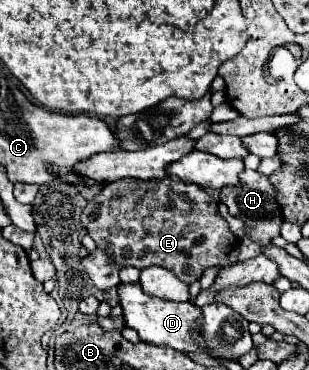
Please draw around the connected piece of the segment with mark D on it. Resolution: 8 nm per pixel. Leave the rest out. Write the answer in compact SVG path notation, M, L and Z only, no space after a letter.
M121 284L119 286L119 304L123 306L123 318L125 326L139 332L139 338L153 346L163 348L175 348L183 352L197 352L207 354L205 348L197 348L197 342L193 340L193 322L201 320L201 308L197 308L191 302L169 302L147 296L139 284Z

